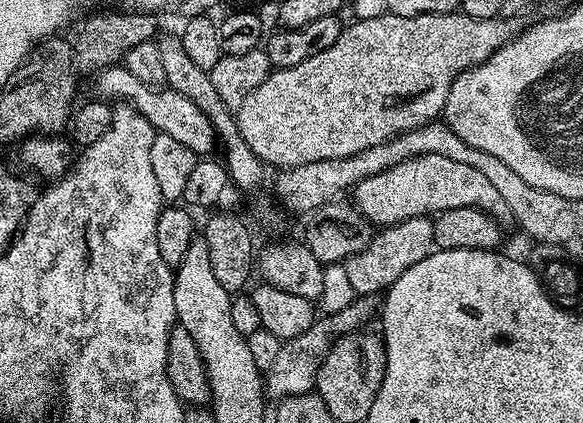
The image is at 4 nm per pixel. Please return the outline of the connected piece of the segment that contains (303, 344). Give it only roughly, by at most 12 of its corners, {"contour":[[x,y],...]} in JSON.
{"contour":[[358,296],[283,341],[264,374],[267,399],[309,394],[336,339],[363,329],[376,302]]}

